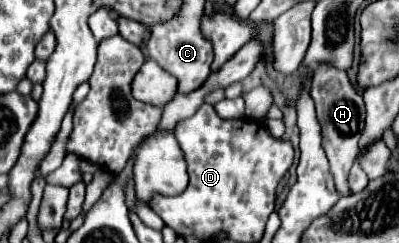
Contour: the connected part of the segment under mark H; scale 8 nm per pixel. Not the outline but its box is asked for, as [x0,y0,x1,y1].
[311,65,365,195]

